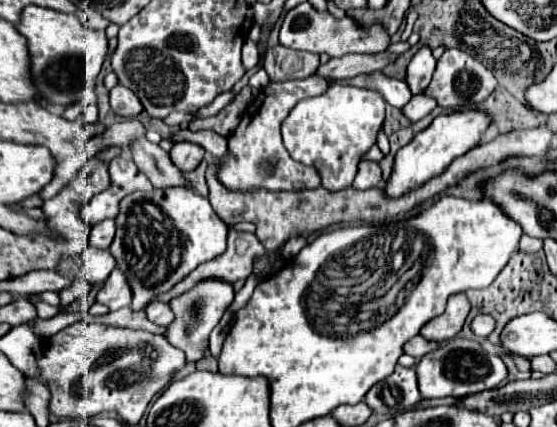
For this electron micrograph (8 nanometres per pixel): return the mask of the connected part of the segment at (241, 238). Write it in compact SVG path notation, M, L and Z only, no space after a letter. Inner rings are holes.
M230 228L228 248L222 256L206 264L200 264L182 282L178 282L174 290L166 294L158 294L154 302L168 302L170 298L176 298L178 294L184 294L186 290L190 290L194 282L202 282L202 278L222 278L222 282L230 282L230 284L238 280L246 280L254 270L254 260L260 256L266 256L266 248L262 246L262 242L258 242L256 234L236 232L234 228Z

